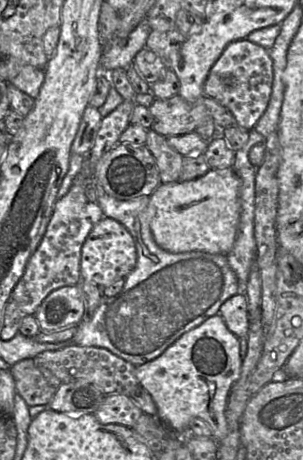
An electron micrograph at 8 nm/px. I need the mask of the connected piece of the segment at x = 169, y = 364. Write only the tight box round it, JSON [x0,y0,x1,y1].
[135,315,242,444]

